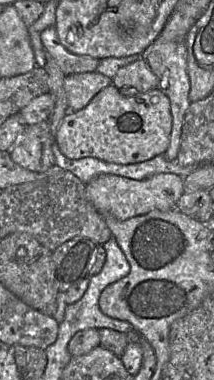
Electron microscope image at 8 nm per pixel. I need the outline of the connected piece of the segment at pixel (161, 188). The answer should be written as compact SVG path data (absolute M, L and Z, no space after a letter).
M104 174L85 185L85 195L101 214L109 214L124 221L145 215L151 211L176 209L178 200L184 194L184 179L176 174L156 174L145 180L133 180L113 174Z

